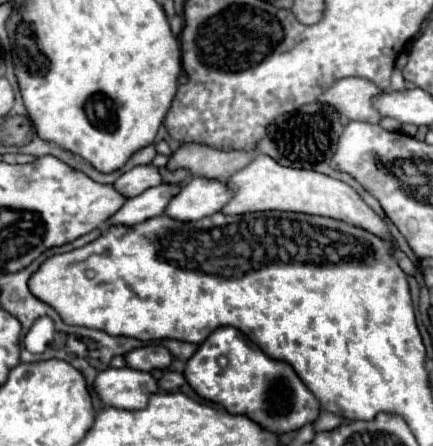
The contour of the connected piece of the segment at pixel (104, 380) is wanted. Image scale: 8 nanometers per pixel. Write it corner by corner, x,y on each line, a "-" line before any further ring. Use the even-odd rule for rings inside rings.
108,368
106,372
100,372
94,380
94,388
100,400
112,408
146,408
146,400
154,392
160,392
160,386
150,372
140,372
132,368

